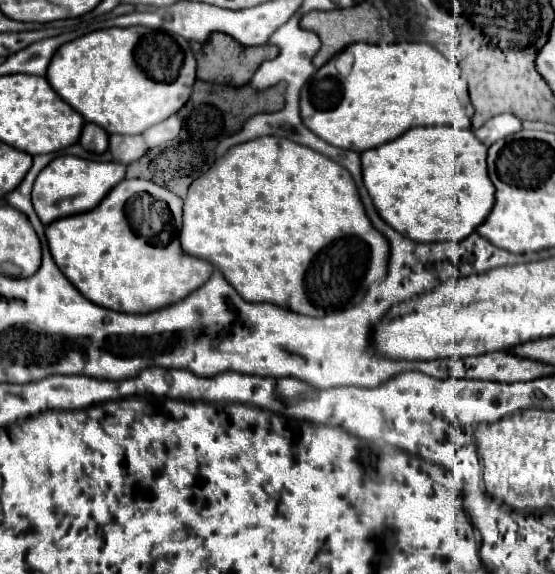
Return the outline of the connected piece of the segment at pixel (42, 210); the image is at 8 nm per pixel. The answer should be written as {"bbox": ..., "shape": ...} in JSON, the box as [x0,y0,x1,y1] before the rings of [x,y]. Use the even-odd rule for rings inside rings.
{"bbox":[32,156,126,224],"shape":[[[58,156],[54,158],[36,178],[34,190],[32,190],[32,204],[42,220],[42,224],[50,224],[58,218],[82,214],[100,204],[100,200],[116,186],[116,182],[122,182],[126,174],[126,168],[118,162],[92,162],[78,156]]]}

